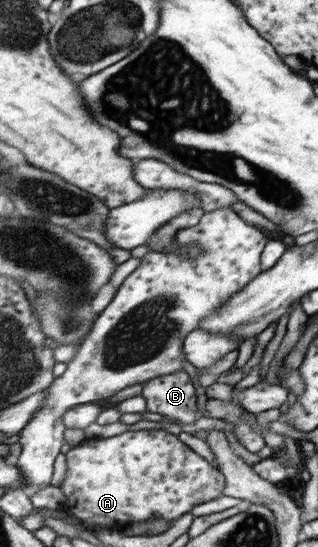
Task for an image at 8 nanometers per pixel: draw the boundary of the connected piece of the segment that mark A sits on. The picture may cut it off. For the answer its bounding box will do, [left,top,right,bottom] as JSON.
[60,429,226,529]

